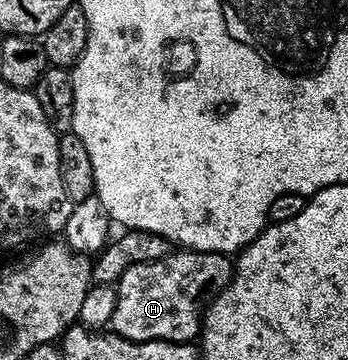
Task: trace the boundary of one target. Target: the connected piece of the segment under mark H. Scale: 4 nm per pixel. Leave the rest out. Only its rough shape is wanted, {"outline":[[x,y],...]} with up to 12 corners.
{"outline":[[185,248],[132,264],[109,329],[193,343],[234,276],[224,254]]}

